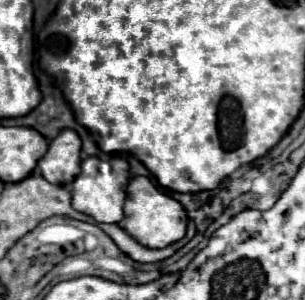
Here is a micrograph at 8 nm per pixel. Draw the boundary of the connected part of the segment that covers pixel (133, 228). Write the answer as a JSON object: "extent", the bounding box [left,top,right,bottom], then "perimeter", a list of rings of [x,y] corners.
{"extent":[120,176,188,250],"perimeter":[[[136,176],[130,180],[128,190],[126,190],[126,204],[124,204],[124,214],[126,218],[120,222],[120,226],[134,238],[138,240],[138,244],[150,248],[150,250],[158,250],[158,248],[166,248],[178,240],[184,238],[186,234],[186,224],[188,224],[188,216],[186,210],[182,208],[182,204],[178,200],[174,200],[172,196],[164,194],[158,186],[152,184],[150,178],[146,176]]]}

